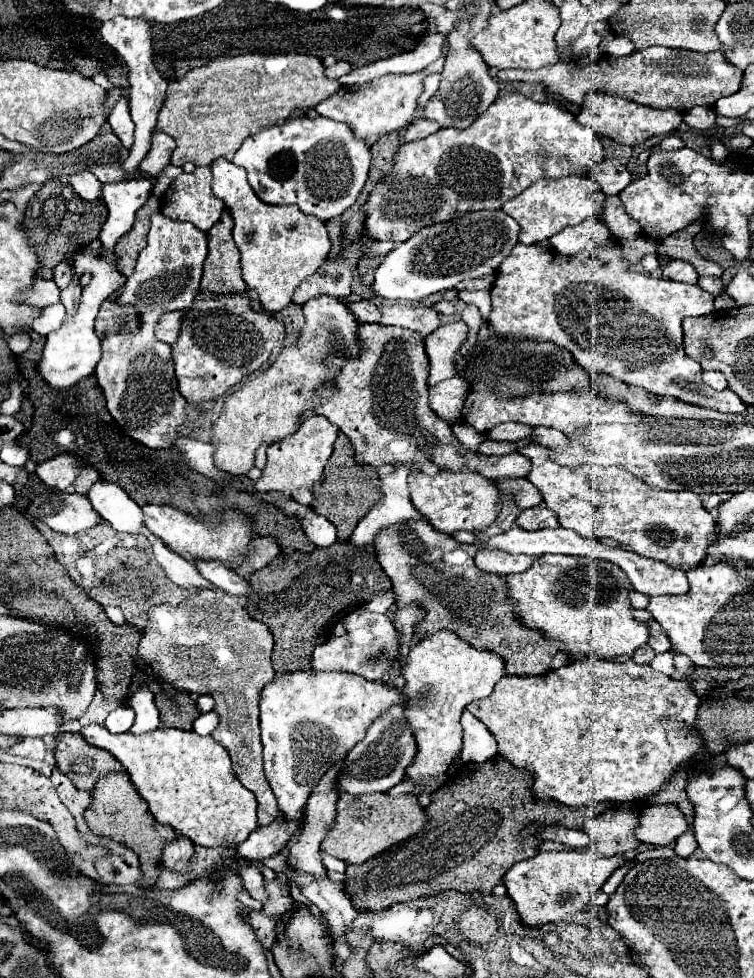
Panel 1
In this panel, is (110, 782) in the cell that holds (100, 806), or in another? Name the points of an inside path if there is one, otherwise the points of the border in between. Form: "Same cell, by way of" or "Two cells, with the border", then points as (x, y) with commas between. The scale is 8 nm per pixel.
Same cell, by way of (107, 796)

